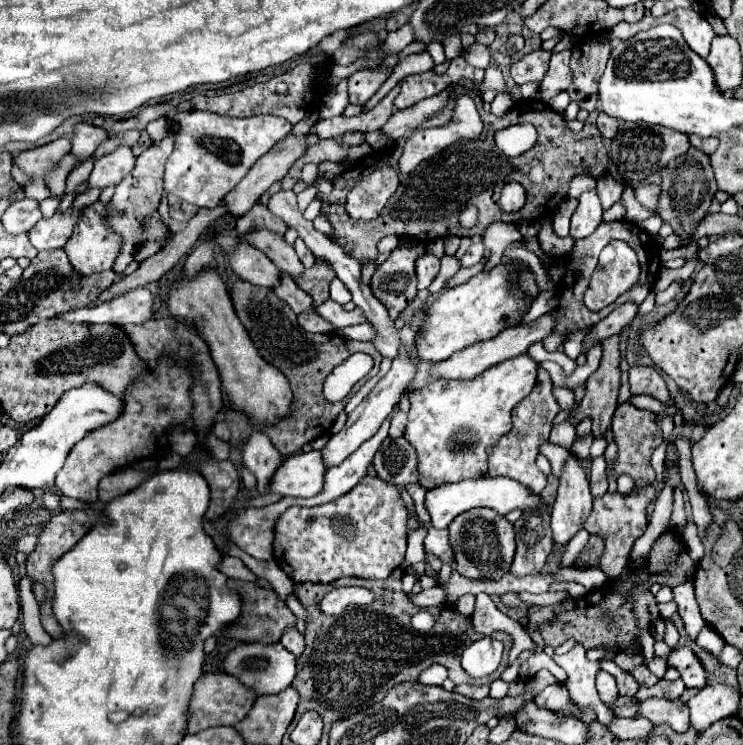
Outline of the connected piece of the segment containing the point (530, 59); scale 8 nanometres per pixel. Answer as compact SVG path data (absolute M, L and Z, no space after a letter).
M538 48L530 54L526 54L522 60L514 62L510 66L510 74L514 78L514 82L524 84L524 82L542 82L546 70L548 70L548 62L550 62L550 52Z

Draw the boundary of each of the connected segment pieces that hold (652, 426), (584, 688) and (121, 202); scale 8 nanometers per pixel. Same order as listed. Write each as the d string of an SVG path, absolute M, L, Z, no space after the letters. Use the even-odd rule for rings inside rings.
M626 402L616 408L616 414L612 418L612 434L618 444L618 460L614 462L614 476L618 478L620 474L628 474L642 484L654 482L656 474L654 474L654 468L650 466L650 456L664 442L664 434L656 424L656 414Z
M576 644L570 652L562 656L552 656L554 662L566 670L568 674L568 692L576 704L589 706L596 710L597 721L607 726L615 717L614 713L600 700L594 688L594 678L598 674L598 662L590 662L586 658L586 650L582 644Z
M168 132L166 138L162 138L160 142L154 142L146 152L142 152L138 158L136 158L136 166L134 170L122 178L122 182L116 186L116 192L112 196L112 206L110 210L112 212L122 212L126 216L126 228L116 228L116 232L120 232L126 242L122 246L122 252L114 264L114 272L116 274L122 274L124 268L134 260L134 250L136 250L136 242L138 242L138 230L140 230L140 222L144 220L144 216L150 216L152 212L158 210L158 204L160 204L160 196L164 192L164 186L162 186L162 178L164 178L164 164L168 160L168 156L172 154L172 148L174 148L174 134Z

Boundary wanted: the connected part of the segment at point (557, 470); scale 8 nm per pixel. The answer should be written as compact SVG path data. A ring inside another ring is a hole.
M544 442L540 446L540 452L550 460L550 466L552 466L552 474L556 478L560 478L562 474L562 468L564 468L564 462L568 460L568 450L564 450L562 446L556 446L556 444L550 444L550 442Z

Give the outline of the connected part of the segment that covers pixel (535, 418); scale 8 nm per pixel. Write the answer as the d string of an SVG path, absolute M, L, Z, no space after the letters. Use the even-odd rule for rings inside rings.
M538 368L538 376L536 376L536 390L532 390L532 394L528 394L528 398L524 398L514 410L512 410L512 430L508 434L504 434L498 444L492 448L490 452L490 460L488 460L488 476L506 476L512 478L524 486L528 486L534 494L540 494L546 486L546 476L536 468L536 456L538 456L538 446L540 446L540 434L550 434L552 428L552 420L558 414L558 402L552 396L552 380L550 374L542 368Z

